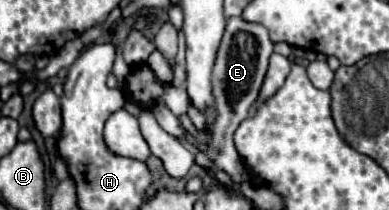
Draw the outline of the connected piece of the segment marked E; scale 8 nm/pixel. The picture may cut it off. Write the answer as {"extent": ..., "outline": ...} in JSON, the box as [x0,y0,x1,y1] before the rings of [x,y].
{"extent":[206,17,274,183],"outline":[[[230,17],[226,23],[226,31],[222,43],[216,53],[216,63],[212,69],[212,91],[214,91],[214,109],[216,119],[206,129],[208,147],[206,155],[214,163],[214,171],[224,171],[234,183],[242,183],[246,179],[246,169],[242,159],[234,147],[234,131],[238,125],[250,115],[254,103],[258,101],[262,81],[268,71],[268,59],[274,51],[274,43],[268,37],[266,27],[260,23],[244,21],[242,17]]]}

